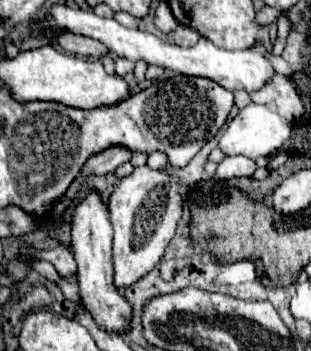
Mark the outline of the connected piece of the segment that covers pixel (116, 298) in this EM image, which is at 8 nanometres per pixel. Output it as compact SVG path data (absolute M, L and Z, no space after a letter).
M90 192L88 198L76 206L72 214L72 254L78 264L78 286L84 308L92 314L96 324L106 332L124 334L130 330L132 306L126 296L114 286L114 266L112 266L112 226L108 220L108 208L102 204L100 196Z

